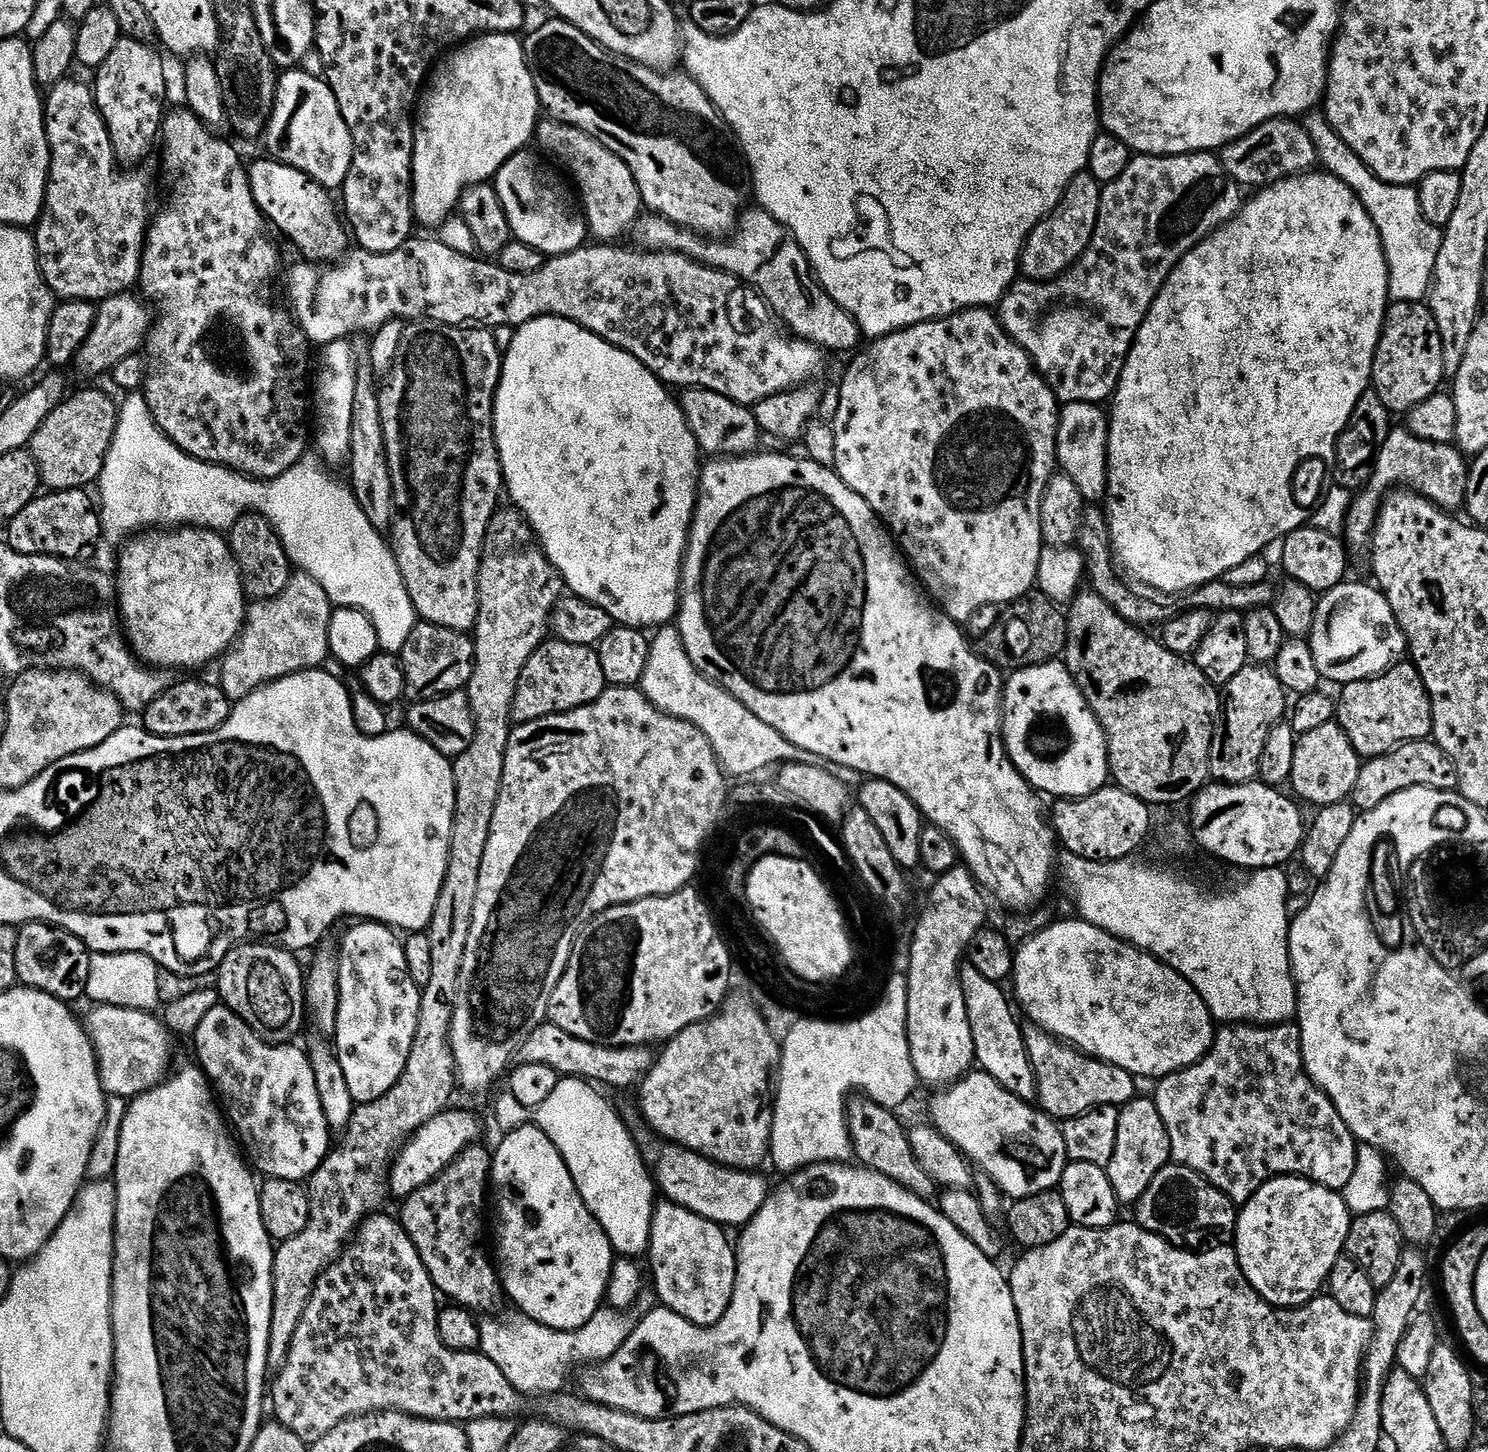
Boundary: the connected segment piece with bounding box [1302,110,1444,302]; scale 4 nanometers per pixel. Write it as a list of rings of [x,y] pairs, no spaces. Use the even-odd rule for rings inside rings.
[[[1313,110],[1307,113],[1302,123],[1314,142],[1319,163],[1352,188],[1353,194],[1372,217],[1372,227],[1380,233],[1380,244],[1384,247],[1384,258],[1388,263],[1389,297],[1393,301],[1423,301],[1428,295],[1428,288],[1433,284],[1435,266],[1444,245],[1444,233],[1437,225],[1425,220],[1417,189],[1412,186],[1386,184],[1379,180],[1328,125],[1328,117],[1323,111]]]

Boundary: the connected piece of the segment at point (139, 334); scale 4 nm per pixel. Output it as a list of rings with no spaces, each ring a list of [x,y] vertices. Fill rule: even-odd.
[[[132,295],[112,296],[97,307],[96,321],[90,330],[90,338],[86,338],[86,342],[81,346],[80,353],[77,354],[74,361],[74,368],[77,368],[80,372],[85,372],[88,376],[100,376],[103,372],[105,375],[111,373],[112,369],[122,362],[122,358],[135,356],[145,347],[148,334],[152,330],[154,316],[153,313],[148,313],[147,306],[138,297]]]

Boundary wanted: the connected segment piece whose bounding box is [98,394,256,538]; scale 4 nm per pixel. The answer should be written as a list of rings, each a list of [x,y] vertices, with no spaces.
[[[143,395],[125,396],[128,397],[125,398],[124,405],[122,403],[119,405],[112,444],[108,447],[104,468],[98,481],[100,487],[98,515],[103,531],[107,535],[109,532],[112,536],[128,538],[153,526],[211,528],[214,532],[224,534],[236,525],[240,515],[256,514],[256,504],[240,504],[240,500],[232,500],[232,480],[242,479],[244,473],[223,468],[220,464],[207,464],[204,460],[186,454],[156,425],[156,419],[150,414],[148,401]]]

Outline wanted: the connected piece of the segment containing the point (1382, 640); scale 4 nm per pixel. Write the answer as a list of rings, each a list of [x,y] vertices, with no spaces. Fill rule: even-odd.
[[[1352,582],[1352,592],[1342,596],[1334,606],[1316,605],[1310,633],[1314,662],[1321,677],[1333,680],[1337,686],[1380,676],[1393,664],[1403,661],[1408,652],[1408,639],[1394,618],[1390,602],[1379,587],[1369,584]]]

